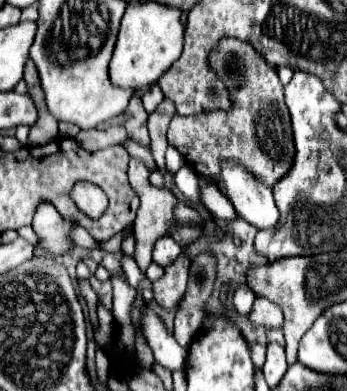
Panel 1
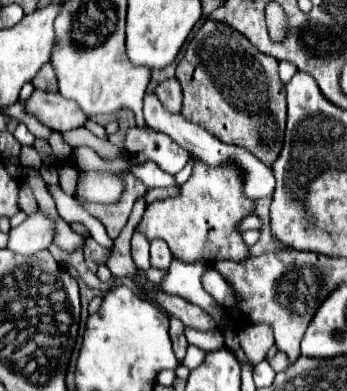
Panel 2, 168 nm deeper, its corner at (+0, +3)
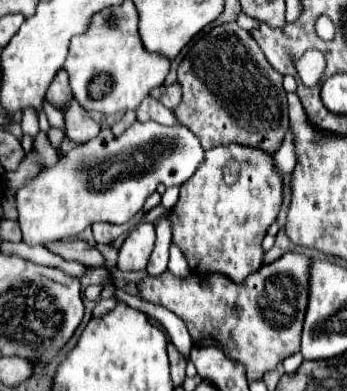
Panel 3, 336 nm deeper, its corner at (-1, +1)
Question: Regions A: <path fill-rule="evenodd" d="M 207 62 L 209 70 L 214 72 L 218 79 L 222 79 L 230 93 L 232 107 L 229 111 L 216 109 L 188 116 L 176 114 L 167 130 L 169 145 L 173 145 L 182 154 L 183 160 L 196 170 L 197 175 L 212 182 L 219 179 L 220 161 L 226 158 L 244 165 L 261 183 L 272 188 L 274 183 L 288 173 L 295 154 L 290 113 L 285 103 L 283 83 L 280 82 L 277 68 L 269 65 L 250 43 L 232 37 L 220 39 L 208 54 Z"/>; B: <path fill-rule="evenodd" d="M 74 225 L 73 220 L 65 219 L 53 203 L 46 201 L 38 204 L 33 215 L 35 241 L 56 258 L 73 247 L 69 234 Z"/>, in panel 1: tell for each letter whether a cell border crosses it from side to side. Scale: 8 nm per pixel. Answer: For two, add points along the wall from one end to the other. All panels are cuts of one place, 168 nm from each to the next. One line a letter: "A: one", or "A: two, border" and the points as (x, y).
A: one
B: one

